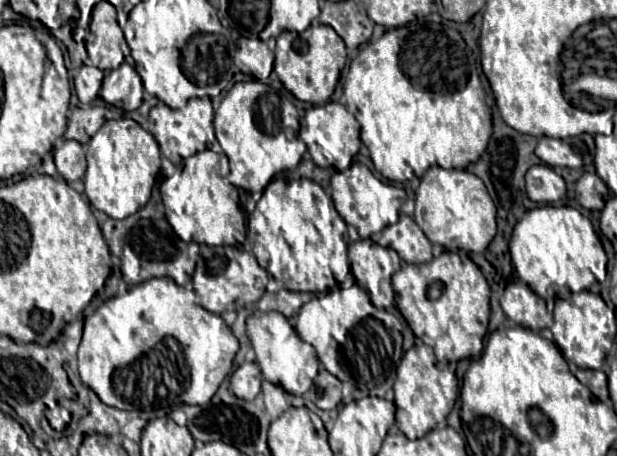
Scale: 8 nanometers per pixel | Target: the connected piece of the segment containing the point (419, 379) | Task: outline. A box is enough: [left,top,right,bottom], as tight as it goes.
[393,338,460,439]

